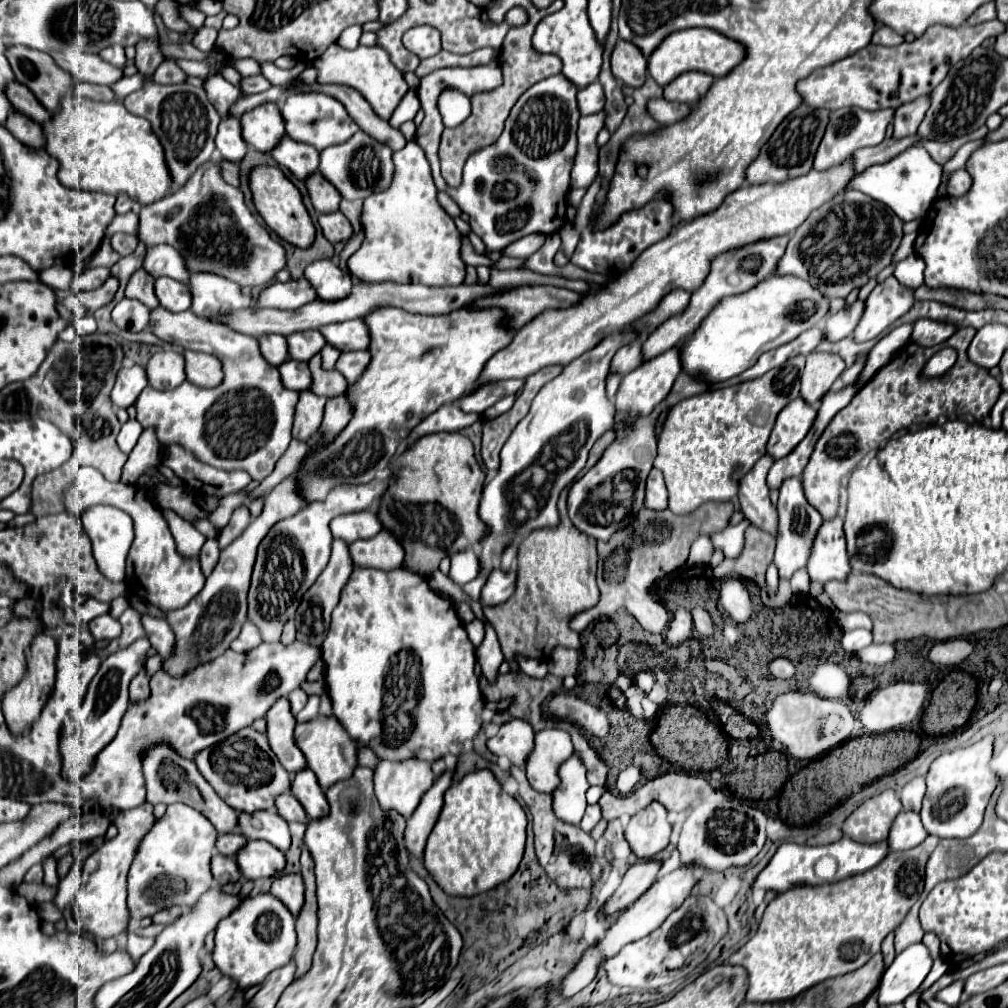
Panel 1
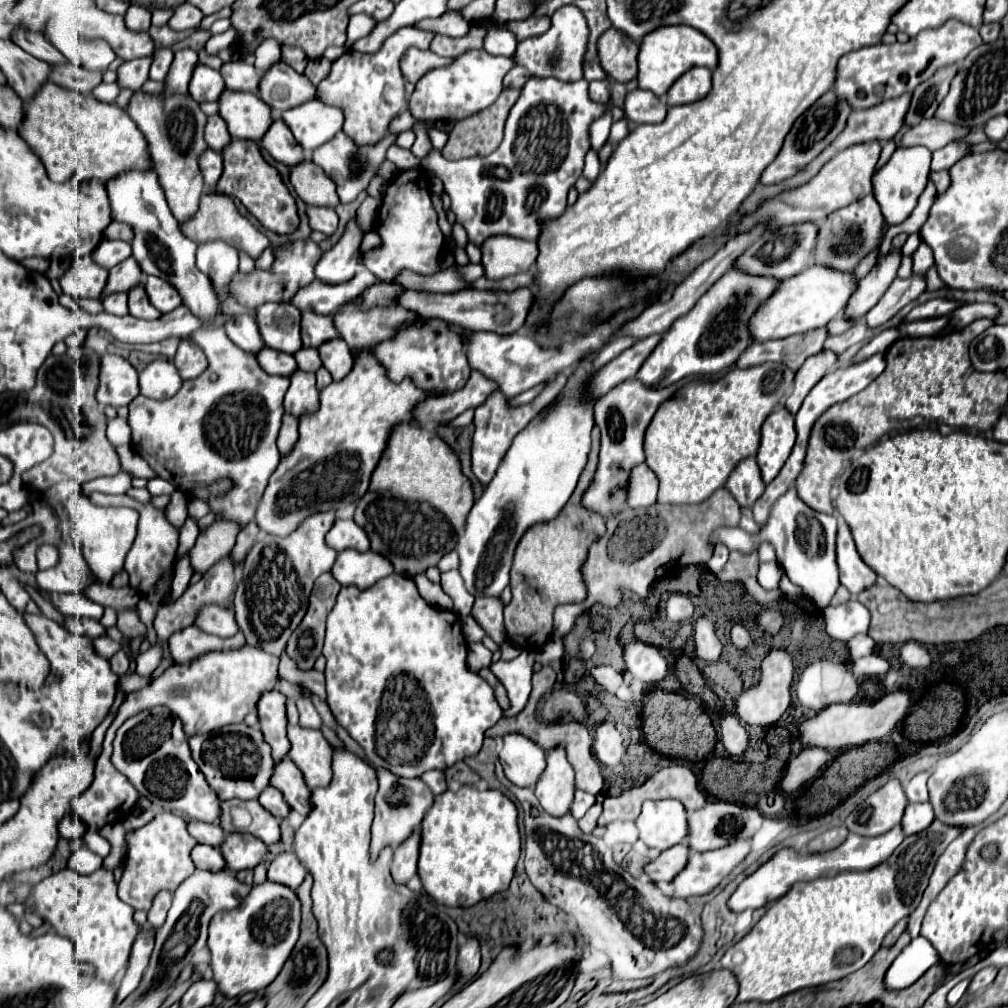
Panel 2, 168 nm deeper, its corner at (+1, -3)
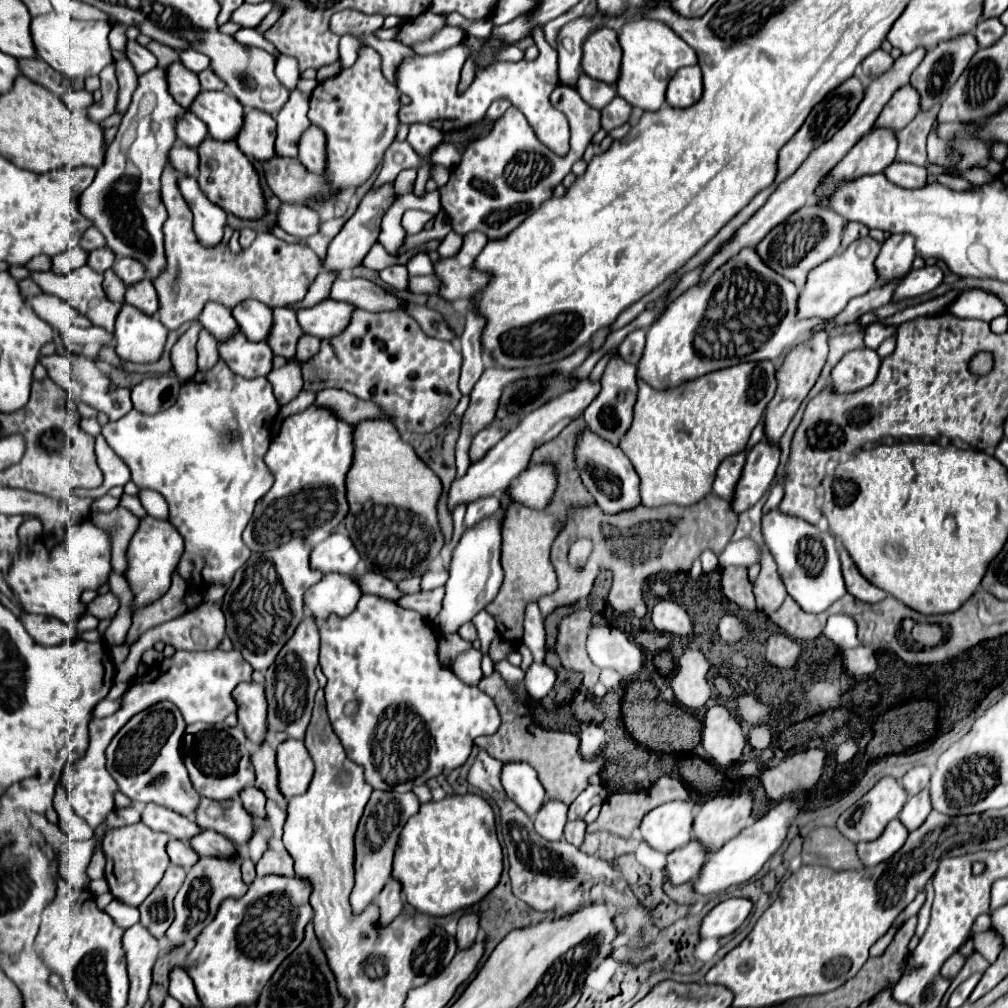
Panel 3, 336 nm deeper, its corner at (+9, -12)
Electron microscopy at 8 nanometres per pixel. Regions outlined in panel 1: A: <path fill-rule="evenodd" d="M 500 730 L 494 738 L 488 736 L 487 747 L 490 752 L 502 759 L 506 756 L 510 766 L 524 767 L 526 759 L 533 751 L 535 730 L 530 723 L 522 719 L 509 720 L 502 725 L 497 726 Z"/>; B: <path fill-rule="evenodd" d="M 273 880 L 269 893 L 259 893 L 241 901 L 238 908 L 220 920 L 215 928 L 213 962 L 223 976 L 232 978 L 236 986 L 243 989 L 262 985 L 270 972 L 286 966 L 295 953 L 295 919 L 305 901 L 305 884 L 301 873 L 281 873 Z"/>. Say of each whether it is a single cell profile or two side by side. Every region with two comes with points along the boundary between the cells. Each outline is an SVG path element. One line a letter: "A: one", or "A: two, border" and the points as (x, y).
A: one
B: two, border (269, 893), (273, 894), (285, 906), (294, 919)

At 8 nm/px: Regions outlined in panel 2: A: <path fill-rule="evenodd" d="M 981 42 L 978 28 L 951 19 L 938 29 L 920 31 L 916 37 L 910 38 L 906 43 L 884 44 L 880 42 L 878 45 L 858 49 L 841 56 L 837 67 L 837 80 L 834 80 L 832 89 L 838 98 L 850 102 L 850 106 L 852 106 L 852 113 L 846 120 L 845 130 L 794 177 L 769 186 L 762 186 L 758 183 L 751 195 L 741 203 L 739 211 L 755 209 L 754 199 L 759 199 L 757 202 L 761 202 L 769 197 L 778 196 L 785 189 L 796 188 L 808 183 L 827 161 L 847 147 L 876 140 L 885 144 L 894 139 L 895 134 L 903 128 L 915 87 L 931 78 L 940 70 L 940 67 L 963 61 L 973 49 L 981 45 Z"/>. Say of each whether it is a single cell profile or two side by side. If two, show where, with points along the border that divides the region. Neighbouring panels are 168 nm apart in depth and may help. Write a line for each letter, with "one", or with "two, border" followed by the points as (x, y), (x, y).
A: two, border (911, 92), (908, 91), (895, 97), (885, 98), (867, 109), (852, 110)

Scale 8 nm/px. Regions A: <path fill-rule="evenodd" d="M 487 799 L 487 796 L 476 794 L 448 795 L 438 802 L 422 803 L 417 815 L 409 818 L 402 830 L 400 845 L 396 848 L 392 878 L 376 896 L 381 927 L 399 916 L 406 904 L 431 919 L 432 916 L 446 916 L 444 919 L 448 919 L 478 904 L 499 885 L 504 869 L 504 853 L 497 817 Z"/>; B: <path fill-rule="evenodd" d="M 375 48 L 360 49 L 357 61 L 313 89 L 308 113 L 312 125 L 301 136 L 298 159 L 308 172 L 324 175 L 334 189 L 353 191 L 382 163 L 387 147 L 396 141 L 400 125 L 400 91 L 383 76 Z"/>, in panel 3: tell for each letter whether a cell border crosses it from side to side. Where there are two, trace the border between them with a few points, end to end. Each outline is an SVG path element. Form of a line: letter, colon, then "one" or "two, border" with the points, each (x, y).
A: two, border (392, 877), (401, 886), (401, 894), (405, 904)
B: two, border (312, 125), (316, 125), (325, 135), (327, 167), (324, 175)

